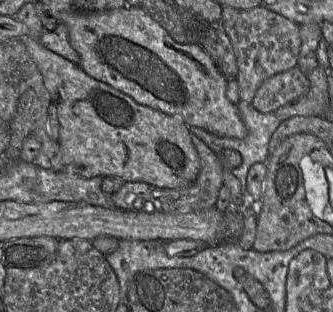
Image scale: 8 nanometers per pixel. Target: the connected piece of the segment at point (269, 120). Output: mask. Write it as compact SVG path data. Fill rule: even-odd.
M239 101L237 108L240 117L247 129L247 136L243 139L220 137L199 127L192 126L189 127L189 130L192 134L201 139L215 154L221 153L225 149L232 149L238 151L242 155L241 165L233 169L232 173L240 180L247 201L248 196L246 191L246 184L248 171L255 163L266 163L269 157L268 147L270 139L276 129L279 127L281 121L277 118L275 113L262 113L256 110L251 103Z

